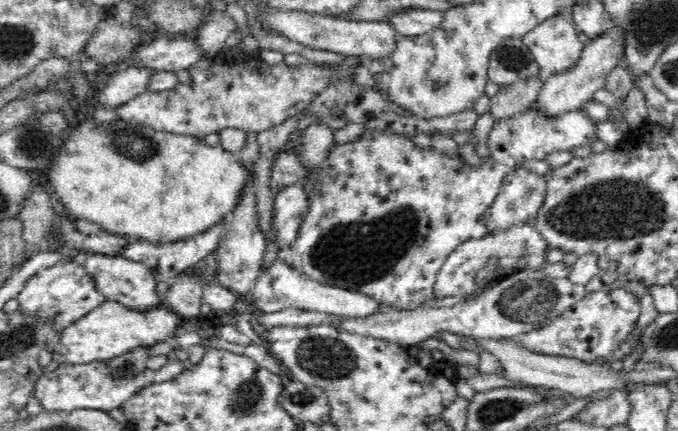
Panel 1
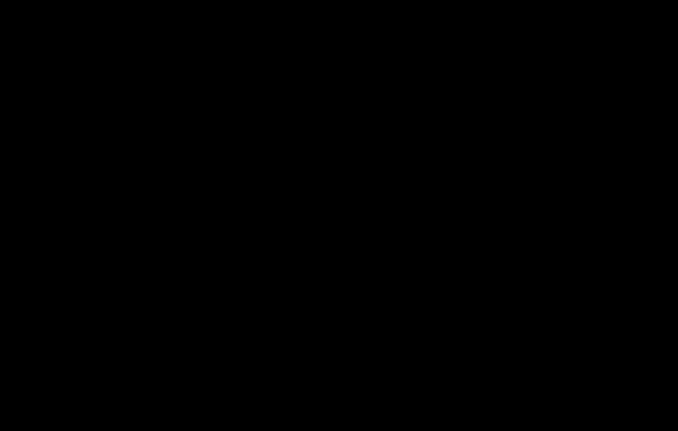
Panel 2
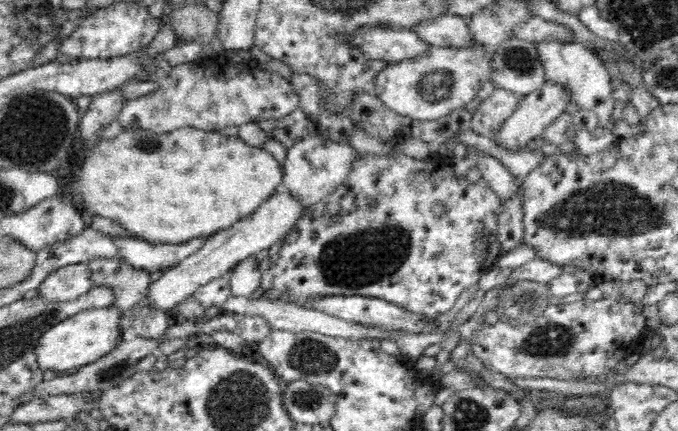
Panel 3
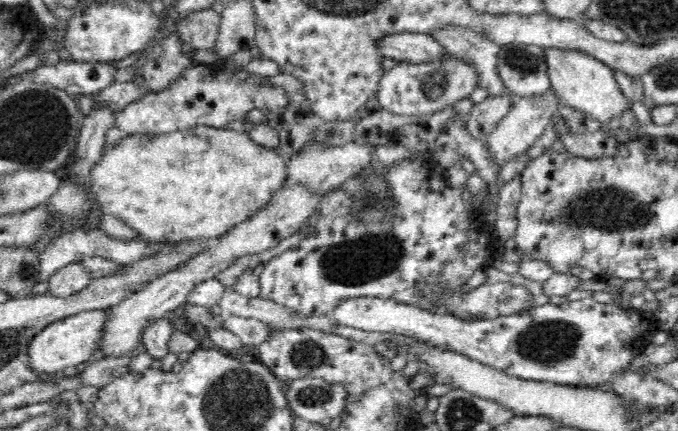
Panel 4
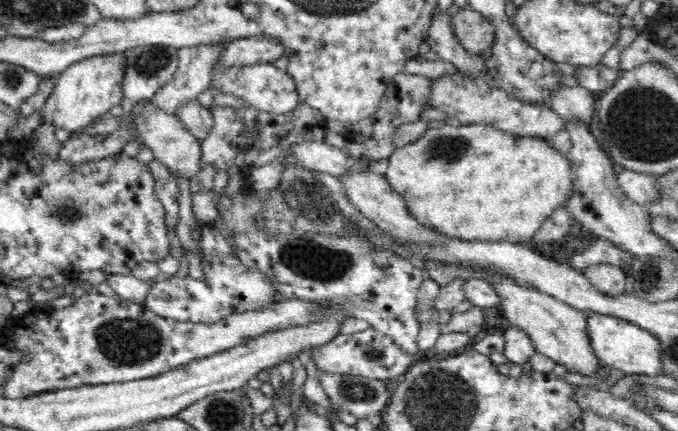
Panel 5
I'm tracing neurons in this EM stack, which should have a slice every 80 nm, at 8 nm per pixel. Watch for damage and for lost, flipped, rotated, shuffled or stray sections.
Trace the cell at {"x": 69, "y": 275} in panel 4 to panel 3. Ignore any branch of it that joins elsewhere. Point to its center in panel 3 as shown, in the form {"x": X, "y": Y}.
{"x": 68, "y": 284}

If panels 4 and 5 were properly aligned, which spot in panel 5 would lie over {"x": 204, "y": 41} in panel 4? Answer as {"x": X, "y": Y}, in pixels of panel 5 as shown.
{"x": 473, "y": 41}

